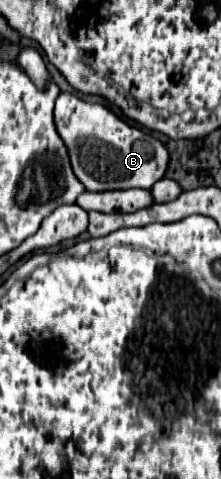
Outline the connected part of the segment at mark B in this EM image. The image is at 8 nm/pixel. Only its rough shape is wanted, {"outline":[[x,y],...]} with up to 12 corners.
{"outline":[[71,92],[55,128],[85,190],[149,190],[167,148]]}

